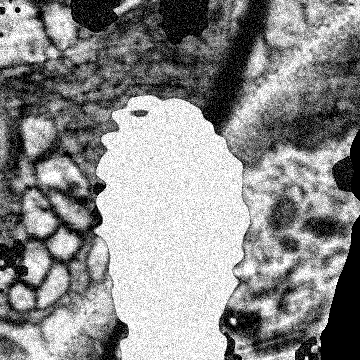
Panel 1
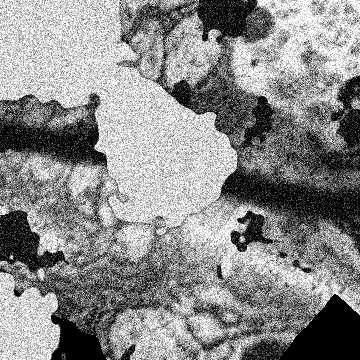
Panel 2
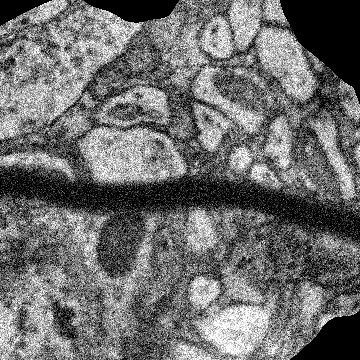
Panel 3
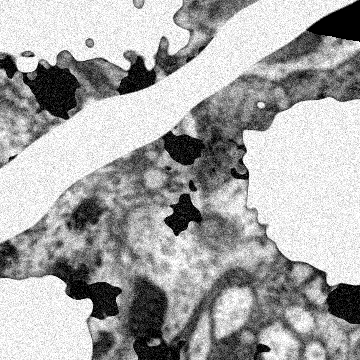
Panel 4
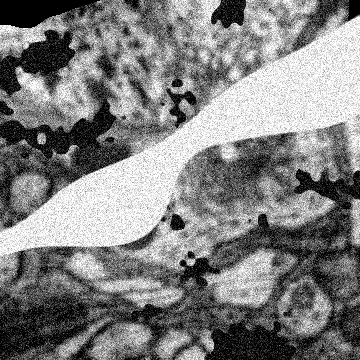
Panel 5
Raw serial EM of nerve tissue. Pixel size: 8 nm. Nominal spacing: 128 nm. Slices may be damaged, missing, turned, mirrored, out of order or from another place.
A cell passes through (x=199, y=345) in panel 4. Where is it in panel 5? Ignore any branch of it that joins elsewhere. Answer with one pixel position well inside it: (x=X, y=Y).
(x=115, y=286)

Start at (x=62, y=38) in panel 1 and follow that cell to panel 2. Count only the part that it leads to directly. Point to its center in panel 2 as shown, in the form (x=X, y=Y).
(x=206, y=325)

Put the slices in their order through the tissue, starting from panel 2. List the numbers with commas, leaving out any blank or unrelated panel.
2, 1, 3, 5, 4

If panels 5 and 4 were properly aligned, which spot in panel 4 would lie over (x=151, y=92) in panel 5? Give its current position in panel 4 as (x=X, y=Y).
(x=66, y=216)

